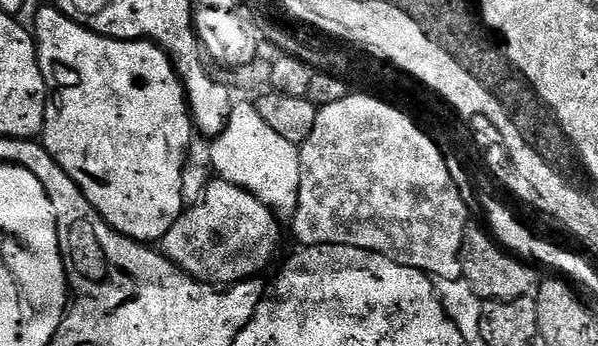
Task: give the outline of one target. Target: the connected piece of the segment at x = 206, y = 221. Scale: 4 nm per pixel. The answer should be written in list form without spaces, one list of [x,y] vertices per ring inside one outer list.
[[[217,177],[210,182],[201,201],[182,211],[175,225],[171,225],[163,240],[163,254],[201,283],[238,283],[260,276],[261,270],[272,261],[281,239],[277,223],[280,223],[278,216],[259,197]]]

